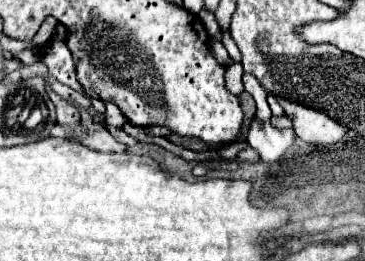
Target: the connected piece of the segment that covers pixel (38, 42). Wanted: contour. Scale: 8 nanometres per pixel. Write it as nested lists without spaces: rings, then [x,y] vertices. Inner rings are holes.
[[[45,18],[45,22],[41,24],[39,32],[33,36],[33,44],[35,46],[45,46],[51,40],[51,36],[53,36],[55,26],[57,26],[57,20],[55,18]]]

